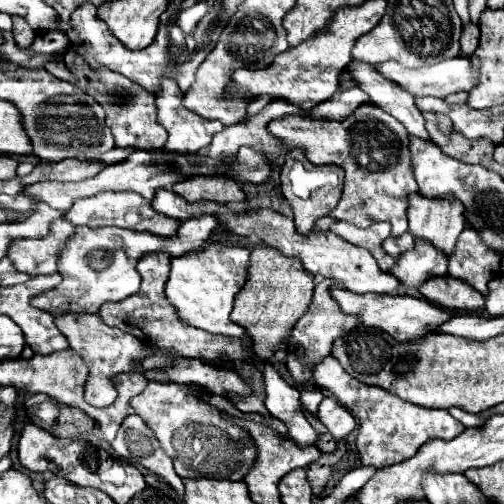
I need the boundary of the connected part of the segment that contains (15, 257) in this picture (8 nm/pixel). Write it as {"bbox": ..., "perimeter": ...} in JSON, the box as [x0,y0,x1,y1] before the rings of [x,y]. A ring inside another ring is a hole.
{"bbox":[6,218,74,276],"perimeter":[[[58,218],[50,224],[50,234],[44,238],[12,240],[6,258],[10,258],[12,266],[18,272],[26,272],[32,276],[54,274],[58,252],[72,234],[74,224],[70,224],[66,218]]]}

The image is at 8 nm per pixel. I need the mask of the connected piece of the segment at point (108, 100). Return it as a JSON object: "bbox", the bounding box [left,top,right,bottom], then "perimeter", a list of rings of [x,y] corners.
{"bbox":[66,62,168,150],"perimeter":[[[84,62],[84,78],[66,78],[78,88],[82,88],[86,94],[94,96],[98,104],[102,104],[106,112],[106,124],[114,134],[116,146],[126,148],[126,146],[136,146],[138,150],[152,150],[152,148],[162,148],[168,140],[168,132],[158,124],[156,120],[156,96],[152,92],[146,92],[140,84],[134,80],[128,80],[122,74],[116,74],[108,68],[90,68]]]}

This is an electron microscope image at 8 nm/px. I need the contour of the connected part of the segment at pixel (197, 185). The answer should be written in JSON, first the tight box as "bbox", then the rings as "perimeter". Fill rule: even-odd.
{"bbox":[172,174,244,204],"perimeter":[[[218,174],[218,176],[192,176],[184,182],[178,182],[172,186],[176,194],[186,198],[188,202],[198,202],[198,200],[212,200],[218,204],[230,204],[230,202],[242,202],[244,192],[242,188]]]}

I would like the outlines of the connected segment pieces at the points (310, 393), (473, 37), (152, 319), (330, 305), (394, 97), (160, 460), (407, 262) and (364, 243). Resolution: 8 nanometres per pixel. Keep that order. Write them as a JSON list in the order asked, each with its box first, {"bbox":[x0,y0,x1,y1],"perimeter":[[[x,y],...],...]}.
[{"bbox":[300,390,324,414],"perimeter":[[[302,390],[300,396],[302,396],[302,406],[304,406],[306,410],[310,410],[312,414],[316,414],[318,404],[320,404],[322,398],[324,398],[322,392],[320,392],[320,390]]]},{"bbox":[459,22,480,56],"perimeter":[[[472,22],[464,24],[459,42],[462,54],[470,56],[478,48],[478,42],[480,42],[480,28],[478,28],[478,24],[472,24]]]},{"bbox":[100,252,270,416],"perimeter":[[[148,252],[146,256],[142,256],[136,264],[138,274],[142,276],[142,286],[140,290],[122,300],[122,302],[106,302],[100,308],[100,316],[108,326],[118,326],[120,330],[140,336],[144,338],[148,344],[158,346],[158,348],[172,348],[174,352],[178,352],[180,356],[204,356],[206,360],[210,360],[212,366],[222,366],[218,362],[218,358],[224,354],[228,358],[232,358],[234,362],[234,370],[238,370],[238,374],[246,380],[246,384],[252,388],[252,396],[244,396],[244,398],[230,398],[230,402],[240,410],[240,412],[258,412],[262,416],[270,416],[264,408],[264,392],[262,392],[262,374],[260,370],[254,366],[254,362],[244,362],[242,358],[246,358],[246,346],[242,338],[230,338],[230,336],[216,336],[216,334],[208,334],[202,332],[190,324],[186,324],[184,320],[180,320],[176,308],[172,308],[172,304],[168,302],[166,294],[164,294],[164,284],[166,278],[170,274],[170,260],[172,256],[168,252]]]},{"bbox":[286,280,358,384],"perimeter":[[[322,280],[316,290],[314,290],[314,298],[312,298],[312,304],[308,308],[308,312],[296,322],[296,326],[292,328],[290,332],[290,338],[288,338],[288,356],[286,356],[286,366],[292,374],[292,378],[298,382],[298,384],[306,384],[312,380],[312,366],[326,358],[332,350],[332,342],[340,336],[344,336],[346,332],[350,332],[356,324],[358,324],[358,318],[356,316],[348,316],[340,310],[338,302],[332,298],[332,290],[334,288],[344,288],[340,282],[336,280]]]},{"bbox":[350,62,430,140],"perimeter":[[[354,62],[354,66],[350,66],[350,72],[354,72],[354,80],[358,80],[358,86],[374,100],[374,104],[384,108],[384,112],[394,116],[398,122],[402,122],[412,136],[430,140],[426,120],[414,104],[414,96],[410,92],[396,88],[394,82],[382,78],[368,64]]]},{"bbox":[112,416,184,494],"perimeter":[[[128,416],[118,430],[118,436],[112,442],[114,454],[120,460],[126,460],[134,466],[144,466],[148,472],[158,474],[164,482],[168,482],[178,494],[184,492],[182,478],[174,472],[170,464],[170,456],[162,452],[160,444],[154,440],[150,428],[146,428],[140,416]]]},{"bbox":[390,238,448,288],"perimeter":[[[416,238],[416,246],[410,252],[404,252],[396,266],[390,270],[394,276],[400,278],[400,284],[406,288],[420,288],[430,276],[446,274],[448,258],[442,250],[434,248],[428,240]]]},{"bbox":[330,222,394,272],"perimeter":[[[334,222],[330,226],[330,232],[334,232],[336,236],[344,238],[346,242],[354,244],[354,246],[360,246],[360,248],[366,248],[378,262],[378,266],[388,272],[392,266],[394,266],[394,258],[388,256],[382,248],[382,242],[384,238],[390,236],[390,224],[386,222],[374,222],[372,226],[368,228],[356,228],[348,222]]]}]

